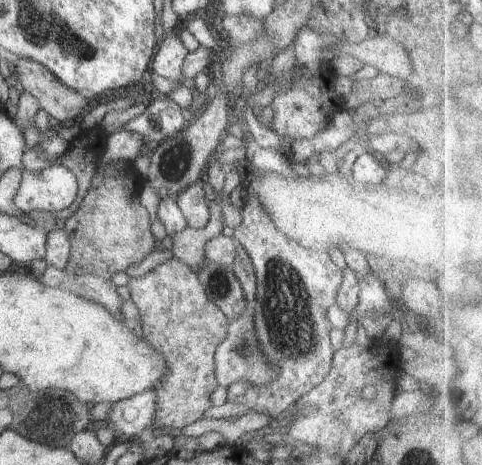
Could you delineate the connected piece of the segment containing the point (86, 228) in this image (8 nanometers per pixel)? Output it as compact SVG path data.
M121 161L126 163L126 168L112 176L97 171L79 209L64 222L72 245L65 267L67 273L93 274L110 280L134 263L141 263L155 249L156 239L151 231L149 212L139 202L145 179L135 167L131 167L131 163Z

